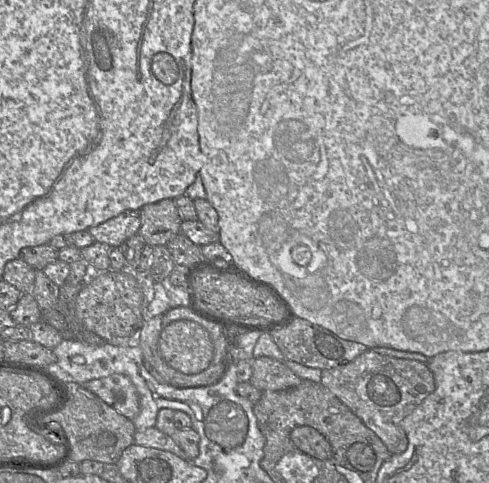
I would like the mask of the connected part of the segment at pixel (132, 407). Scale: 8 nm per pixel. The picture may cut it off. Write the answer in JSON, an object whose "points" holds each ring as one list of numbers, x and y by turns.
{"points":[[112,374,90,380,84,386,128,419,134,420,138,415,140,410,138,392,128,376]]}

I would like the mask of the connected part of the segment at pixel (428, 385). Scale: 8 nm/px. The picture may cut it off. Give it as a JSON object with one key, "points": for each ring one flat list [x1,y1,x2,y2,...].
{"points":[[366,351,346,364,322,370,321,384,383,441,391,455,401,454,408,446,401,421,435,390,434,375,426,364,374,351]]}

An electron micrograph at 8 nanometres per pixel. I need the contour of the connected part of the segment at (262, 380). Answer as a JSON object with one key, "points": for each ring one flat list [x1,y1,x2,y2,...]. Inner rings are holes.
{"points":[[271,357,252,358,250,382,260,391,282,391,297,386,301,381,284,362]]}

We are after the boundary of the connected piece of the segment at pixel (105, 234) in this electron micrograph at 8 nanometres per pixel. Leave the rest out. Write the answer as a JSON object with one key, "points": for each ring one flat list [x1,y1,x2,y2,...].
{"points":[[141,209,127,210,88,229,96,241,111,247,120,247,128,238,139,233]]}

